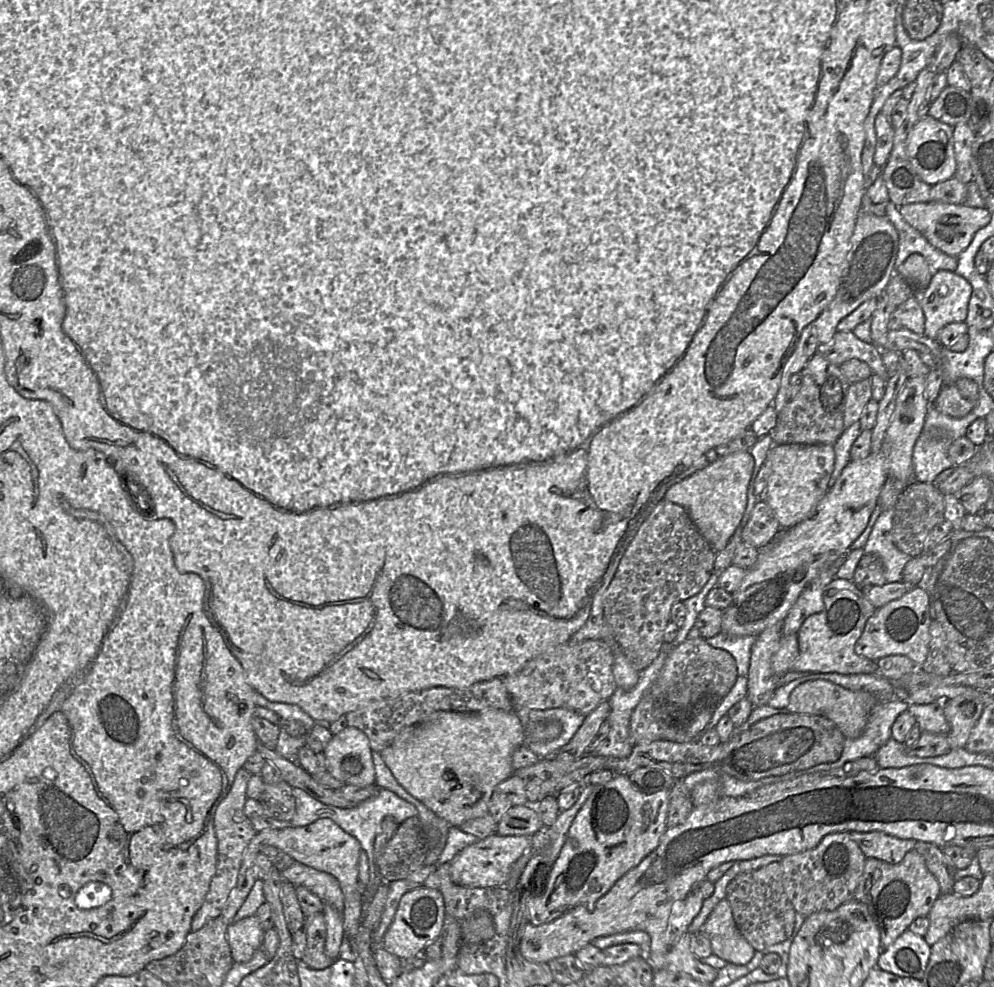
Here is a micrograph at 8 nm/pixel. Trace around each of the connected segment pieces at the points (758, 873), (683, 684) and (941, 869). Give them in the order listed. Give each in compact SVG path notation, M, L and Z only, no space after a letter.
M772 862L756 870L736 876L727 885L725 899L731 906L732 915L740 933L755 951L762 951L771 945L781 943L792 935L796 911L784 891L782 868L779 862Z
M702 637L674 647L630 718L632 744L686 741L686 727L705 707L717 708L738 677L736 662L725 650L710 646Z
M917 841L914 849L925 859L928 870L938 880L941 893L953 892L957 868L943 849L929 842Z

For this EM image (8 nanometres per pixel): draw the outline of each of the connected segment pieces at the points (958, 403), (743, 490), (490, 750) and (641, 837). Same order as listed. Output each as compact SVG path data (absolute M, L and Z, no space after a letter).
M960 378L951 385L944 385L933 404L941 413L961 418L976 406L978 399L978 385L969 378Z
M749 451L718 457L707 467L672 485L665 499L682 506L711 548L720 552L727 546L744 515L753 469L754 458Z
M437 711L422 723L404 728L380 753L395 779L407 792L451 826L459 827L468 820L489 813L489 802L496 786L515 771L512 766L513 752L524 744L524 727L515 711Z
M615 774L608 783L595 785L569 830L565 843L555 860L546 884L535 890L527 902L529 923L539 926L568 913L576 906L591 904L606 894L629 870L636 867L657 848L667 830L666 820L670 802L670 790L652 794L642 793L632 786L628 775Z

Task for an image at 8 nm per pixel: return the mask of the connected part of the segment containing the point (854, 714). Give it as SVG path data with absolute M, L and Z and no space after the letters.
M813 680L800 684L791 692L786 710L825 717L838 727L845 738L854 739L863 732L869 713L877 703L878 700L869 692L852 691L826 680Z

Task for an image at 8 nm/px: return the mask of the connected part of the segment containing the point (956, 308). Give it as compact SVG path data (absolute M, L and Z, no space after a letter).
M947 270L935 272L928 287L921 293L915 294L925 315L924 334L929 338L937 339L939 331L947 324L964 322L972 291L971 284L955 272Z

